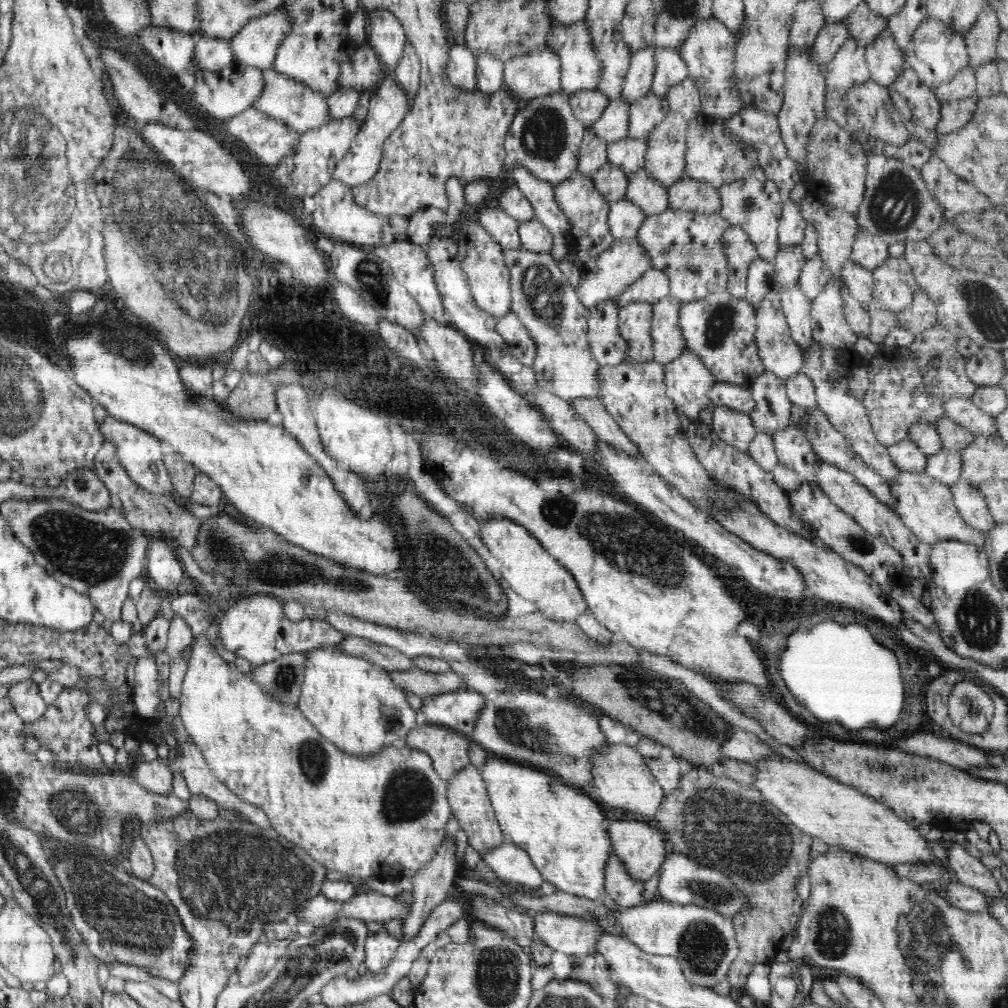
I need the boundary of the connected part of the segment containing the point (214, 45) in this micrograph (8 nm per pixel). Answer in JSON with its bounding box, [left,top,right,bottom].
[193,37,235,72]

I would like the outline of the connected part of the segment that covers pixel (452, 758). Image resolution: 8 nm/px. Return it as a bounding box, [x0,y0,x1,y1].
[406,724,470,781]

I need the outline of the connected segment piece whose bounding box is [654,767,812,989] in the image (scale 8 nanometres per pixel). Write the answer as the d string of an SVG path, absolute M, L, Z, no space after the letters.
M704 767L690 768L682 773L680 786L670 794L665 792L654 818L654 827L664 833L665 840L670 842L674 852L685 854L702 866L720 871L747 898L747 909L741 910L733 920L739 953L726 978L730 986L742 989L753 967L759 963L770 965L780 950L782 939L788 934L794 935L805 904L796 891L796 880L808 875L812 860L812 837L792 825L756 788L742 786L723 773Z

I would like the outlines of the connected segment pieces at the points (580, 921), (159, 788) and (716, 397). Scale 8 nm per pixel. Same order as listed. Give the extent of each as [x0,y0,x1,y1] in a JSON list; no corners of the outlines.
[[534,913,604,957],[133,758,173,795],[707,381,756,415]]

